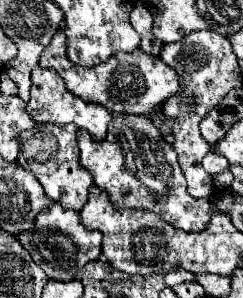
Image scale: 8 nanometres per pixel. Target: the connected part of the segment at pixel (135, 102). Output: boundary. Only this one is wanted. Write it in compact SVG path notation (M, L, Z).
M57 30L51 44L43 50L41 68L53 68L61 74L65 80L65 86L71 94L79 96L85 102L103 104L111 112L125 112L125 114L147 114L153 106L163 104L169 96L177 94L179 90L179 76L173 68L163 64L157 56L145 54L143 50L135 52L119 52L119 64L117 58L111 56L107 62L99 64L97 68L81 68L69 62L65 56L65 34L63 30Z

